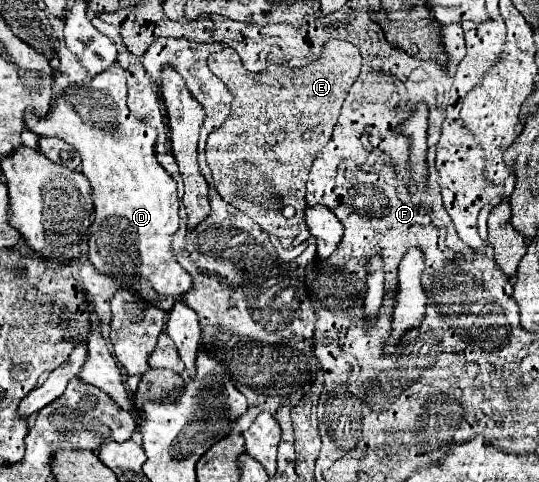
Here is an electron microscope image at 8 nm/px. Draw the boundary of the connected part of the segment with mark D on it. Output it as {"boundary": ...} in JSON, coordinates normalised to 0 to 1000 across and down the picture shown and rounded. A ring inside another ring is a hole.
{"boundary":[[[213,127],[202,143],[176,156],[165,172],[135,176],[121,185],[109,201],[95,239],[87,247],[69,247],[50,234],[50,268],[69,276],[72,284],[109,284],[139,305],[150,322],[154,363],[169,380],[169,413],[176,429],[176,459],[169,467],[165,492],[165,541],[180,554],[184,566],[213,579],[213,583],[243,583],[243,579],[273,579],[291,620],[299,616],[336,616],[358,600],[358,575],[325,541],[317,500],[332,475],[332,413],[328,413],[328,380],[288,330],[288,293],[291,272],[284,263],[265,259],[232,218],[236,176],[232,147]]]}

